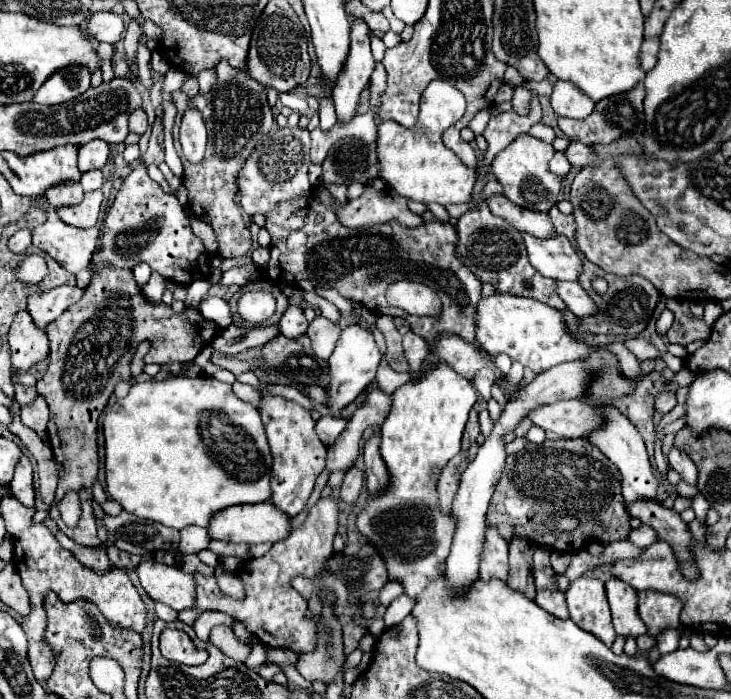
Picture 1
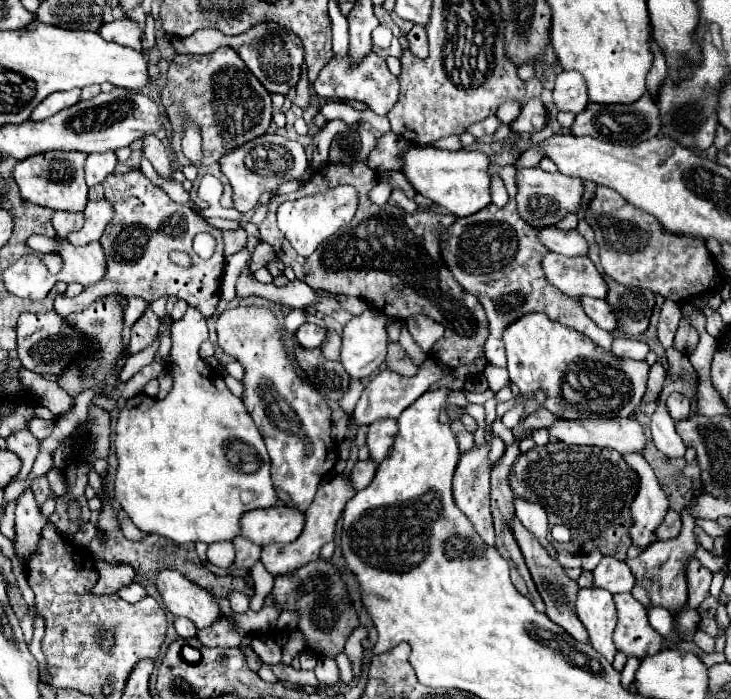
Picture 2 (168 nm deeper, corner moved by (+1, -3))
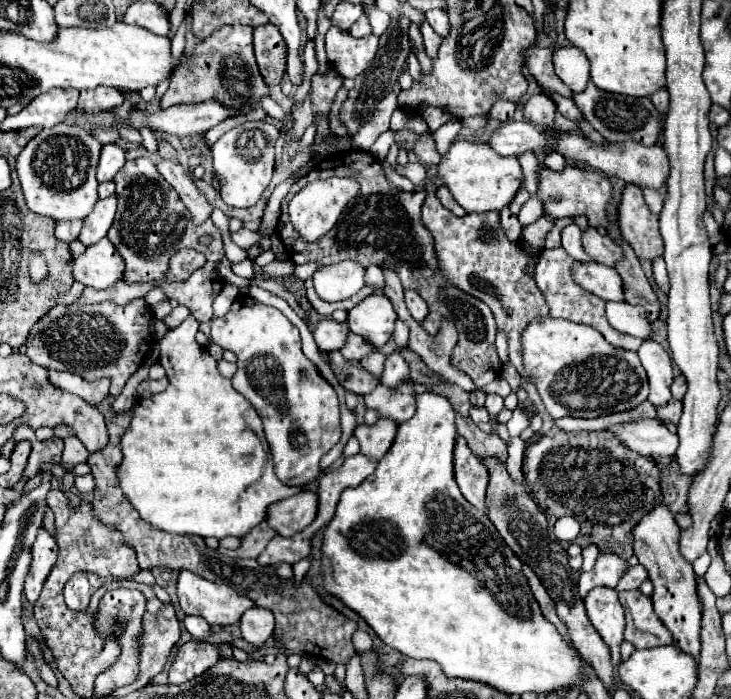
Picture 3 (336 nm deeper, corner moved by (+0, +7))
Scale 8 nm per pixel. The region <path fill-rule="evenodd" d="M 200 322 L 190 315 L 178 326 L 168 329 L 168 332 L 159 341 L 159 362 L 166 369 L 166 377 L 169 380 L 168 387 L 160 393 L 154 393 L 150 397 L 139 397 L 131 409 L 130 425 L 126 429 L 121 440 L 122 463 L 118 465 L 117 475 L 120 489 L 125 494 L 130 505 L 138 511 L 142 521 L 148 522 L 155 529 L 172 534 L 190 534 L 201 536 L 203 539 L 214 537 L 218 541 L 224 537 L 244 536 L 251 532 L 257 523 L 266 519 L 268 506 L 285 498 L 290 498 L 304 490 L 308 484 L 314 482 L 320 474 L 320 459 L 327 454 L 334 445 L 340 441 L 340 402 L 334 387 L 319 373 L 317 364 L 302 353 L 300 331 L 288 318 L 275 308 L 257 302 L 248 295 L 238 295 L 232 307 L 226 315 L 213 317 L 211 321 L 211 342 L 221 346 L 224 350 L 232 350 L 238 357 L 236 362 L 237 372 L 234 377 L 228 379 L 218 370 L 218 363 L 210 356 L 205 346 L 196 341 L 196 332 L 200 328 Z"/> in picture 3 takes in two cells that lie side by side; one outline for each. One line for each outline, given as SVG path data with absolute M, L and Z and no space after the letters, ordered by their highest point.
M238 295L226 315L213 317L211 342L224 350L232 350L238 357L237 372L231 384L250 402L263 422L276 477L287 486L308 486L320 474L320 459L340 441L340 402L334 387L319 373L317 364L302 353L300 331L275 308L257 302L248 295Z
M190 315L183 320L178 326L168 329L168 332L159 341L159 362L166 369L166 377L169 380L168 387L160 393L154 393L150 397L139 397L138 402L135 402L131 409L130 425L126 429L121 440L122 463L118 465L117 475L120 483L120 489L125 494L130 505L138 511L138 515L142 521L148 522L155 529L162 530L172 534L190 534L201 536L203 539L214 537L218 541L224 537L244 536L247 532L251 532L252 528L257 526L257 523L263 522L266 519L268 506L272 503L285 498L290 498L294 494L298 494L304 490L304 486L287 486L276 477L270 453L268 441L265 438L263 422L260 415L254 409L254 406L247 402L246 398L237 392L231 384L231 379L228 379L218 370L218 363L210 356L205 346L201 346L196 341L196 332L200 328L200 322Z

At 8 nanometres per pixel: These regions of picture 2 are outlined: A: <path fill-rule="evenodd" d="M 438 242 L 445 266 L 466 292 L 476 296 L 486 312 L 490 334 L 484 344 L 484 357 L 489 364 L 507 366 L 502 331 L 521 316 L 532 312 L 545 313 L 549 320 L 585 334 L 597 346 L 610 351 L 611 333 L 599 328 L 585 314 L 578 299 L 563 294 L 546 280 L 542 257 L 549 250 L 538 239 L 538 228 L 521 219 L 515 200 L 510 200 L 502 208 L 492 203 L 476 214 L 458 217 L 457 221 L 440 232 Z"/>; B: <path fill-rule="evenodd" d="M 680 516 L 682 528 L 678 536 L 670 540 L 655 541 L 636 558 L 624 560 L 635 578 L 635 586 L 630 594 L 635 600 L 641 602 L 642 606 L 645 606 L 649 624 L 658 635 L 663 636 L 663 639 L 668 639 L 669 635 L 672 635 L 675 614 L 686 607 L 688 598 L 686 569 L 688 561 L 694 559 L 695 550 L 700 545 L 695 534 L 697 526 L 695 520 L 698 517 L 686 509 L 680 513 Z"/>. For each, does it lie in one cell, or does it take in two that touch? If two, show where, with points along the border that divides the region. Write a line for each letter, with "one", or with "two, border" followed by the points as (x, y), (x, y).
A: one
B: two, border (646, 609), (649, 606), (657, 605), (668, 609), (674, 614)

